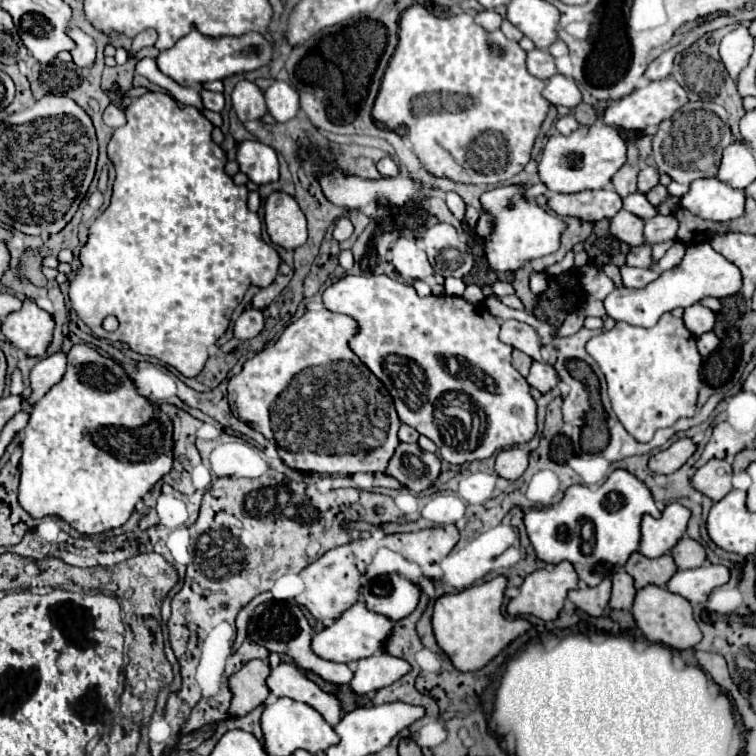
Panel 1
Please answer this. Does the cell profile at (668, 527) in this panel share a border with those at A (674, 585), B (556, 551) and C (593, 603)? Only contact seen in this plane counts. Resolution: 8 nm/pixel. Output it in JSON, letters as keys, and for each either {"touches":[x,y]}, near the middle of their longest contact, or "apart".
{"A":"apart","B":{"touches":[640,523]},"C":"apart"}

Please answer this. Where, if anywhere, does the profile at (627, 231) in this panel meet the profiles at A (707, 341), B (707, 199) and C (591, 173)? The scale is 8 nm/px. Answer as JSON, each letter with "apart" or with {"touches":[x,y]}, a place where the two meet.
{"A":"apart","B":"apart","C":"apart"}

